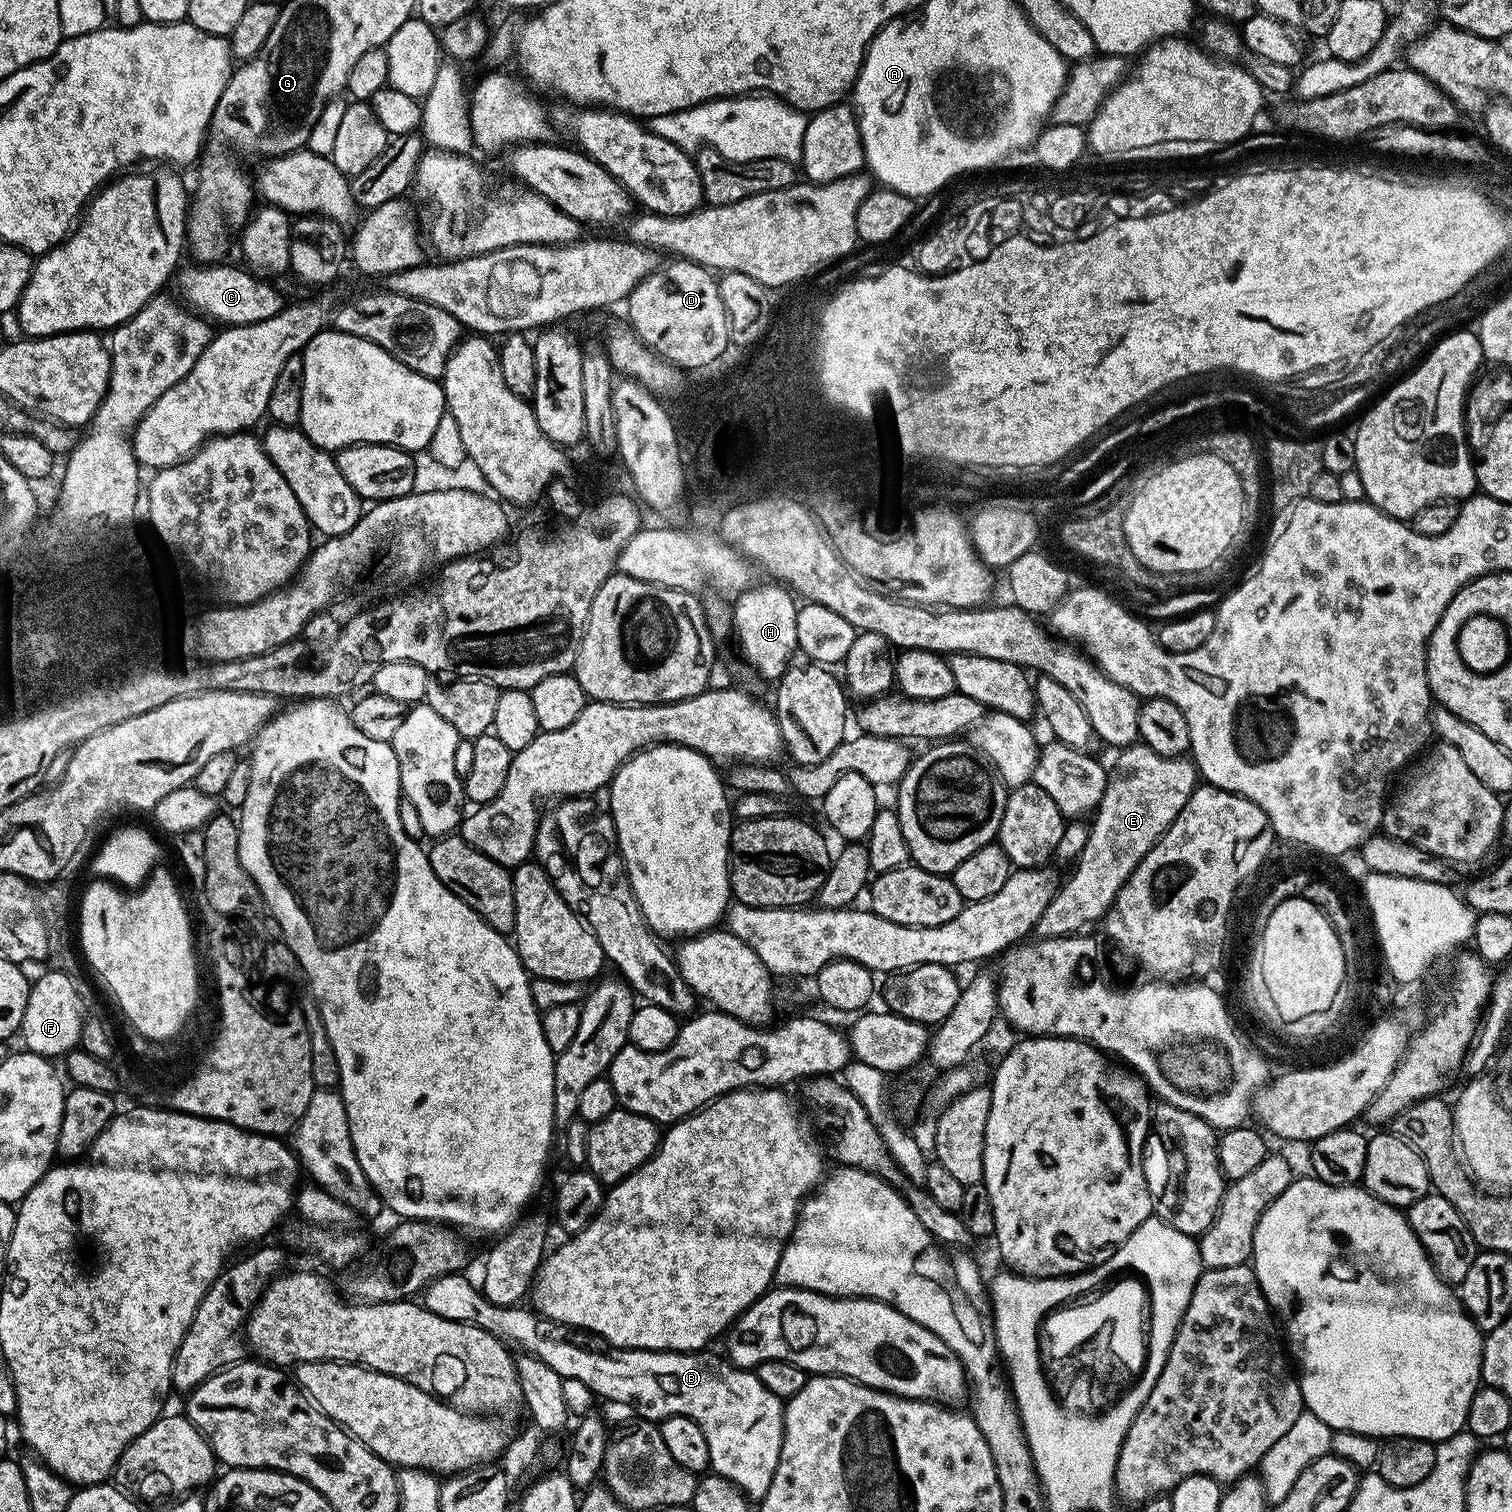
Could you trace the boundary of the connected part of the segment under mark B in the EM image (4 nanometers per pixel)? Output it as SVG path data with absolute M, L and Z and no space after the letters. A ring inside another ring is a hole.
M453 1274L443 1276L429 1284L426 1289L426 1306L434 1314L442 1318L450 1318L463 1324L477 1324L494 1334L500 1341L509 1346L517 1344L529 1356L536 1356L554 1374L558 1374L565 1382L577 1380L585 1384L592 1392L597 1392L604 1400L613 1400L616 1404L629 1404L637 1417L659 1422L667 1416L688 1416L698 1426L702 1426L702 1434L706 1434L706 1446L710 1450L710 1468L715 1475L734 1482L734 1486L742 1489L749 1501L763 1500L766 1490L770 1490L770 1482L774 1482L774 1470L778 1470L778 1458L782 1450L784 1437L784 1405L762 1382L758 1382L755 1371L738 1368L723 1355L707 1356L707 1351L698 1352L646 1352L643 1348L622 1348L595 1352L592 1348L579 1348L572 1340L559 1340L556 1336L544 1333L545 1325L541 1317L531 1307L513 1306L502 1308L492 1304L479 1287L476 1288L467 1280L467 1275Z

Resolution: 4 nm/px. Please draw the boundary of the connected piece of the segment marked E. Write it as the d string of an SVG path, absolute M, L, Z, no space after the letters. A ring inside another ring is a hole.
M1142 742L1128 745L1119 753L1120 756L1110 764L1106 794L1102 794L1102 802L1090 820L1086 846L1082 846L1082 854L1076 857L1072 877L1061 883L1056 890L1056 897L1042 910L1042 918L1038 918L1034 929L1037 937L1049 940L1055 936L1070 936L1085 931L1087 924L1103 921L1110 910L1118 890L1130 878L1132 871L1142 862L1144 855L1160 841L1160 836L1178 818L1182 806L1190 798L1190 794L1198 787L1196 765L1184 756L1163 756L1154 754Z

